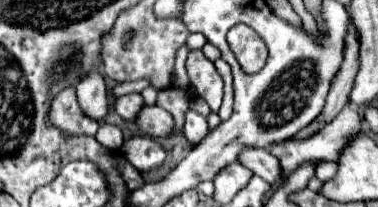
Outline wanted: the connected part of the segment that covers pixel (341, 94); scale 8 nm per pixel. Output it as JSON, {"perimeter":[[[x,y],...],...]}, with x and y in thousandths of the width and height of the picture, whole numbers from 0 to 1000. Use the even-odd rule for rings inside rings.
{"perimeter":[[[929,116],[918,184],[913,184],[913,290],[876,406],[876,444],[865,464],[860,522],[854,522],[849,560],[839,560],[839,580],[828,580],[828,599],[817,599],[817,618],[802,618],[796,638],[786,638],[786,676],[802,676],[807,657],[828,657],[828,638],[839,638],[839,618],[854,618],[860,599],[870,599],[870,580],[881,580],[897,551],[897,531],[923,493],[923,444],[934,425],[939,348],[944,348],[944,155]]]}

